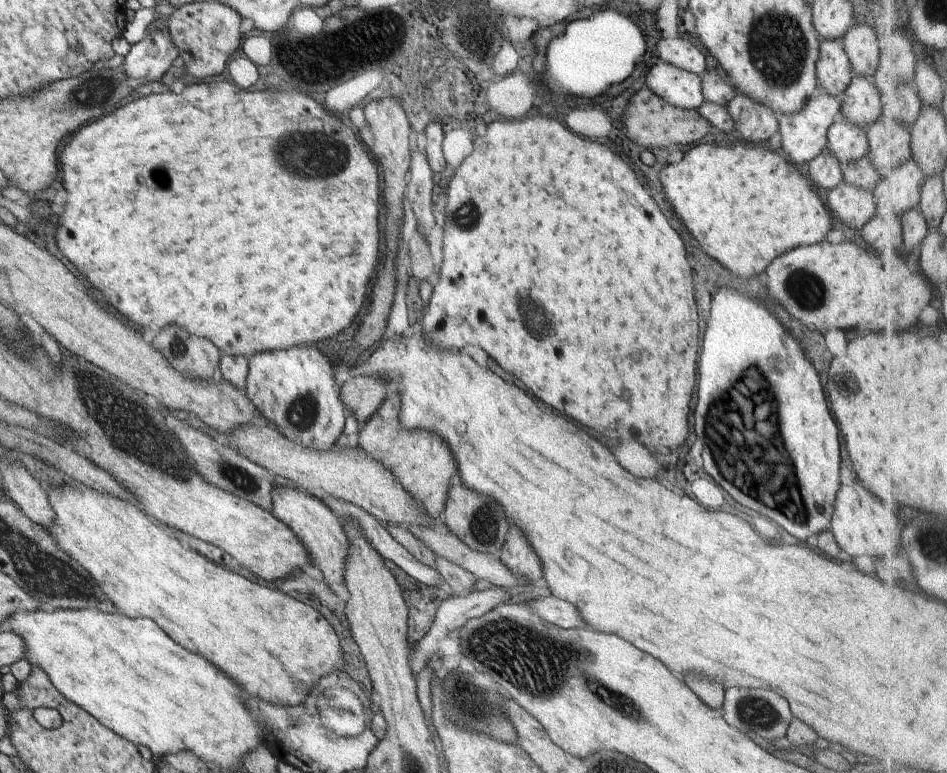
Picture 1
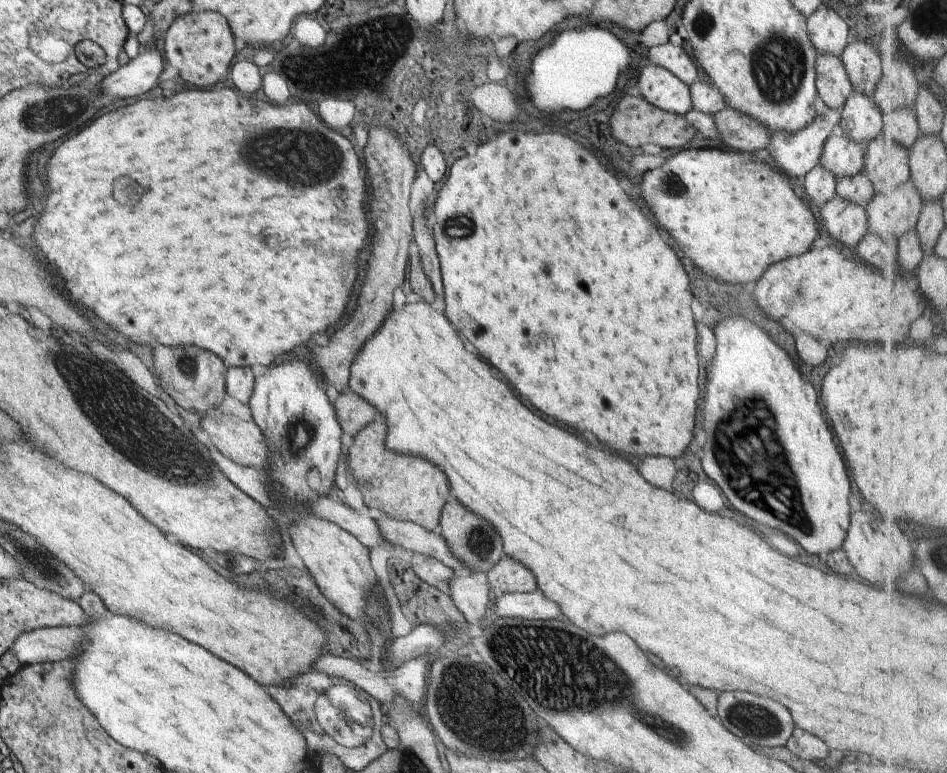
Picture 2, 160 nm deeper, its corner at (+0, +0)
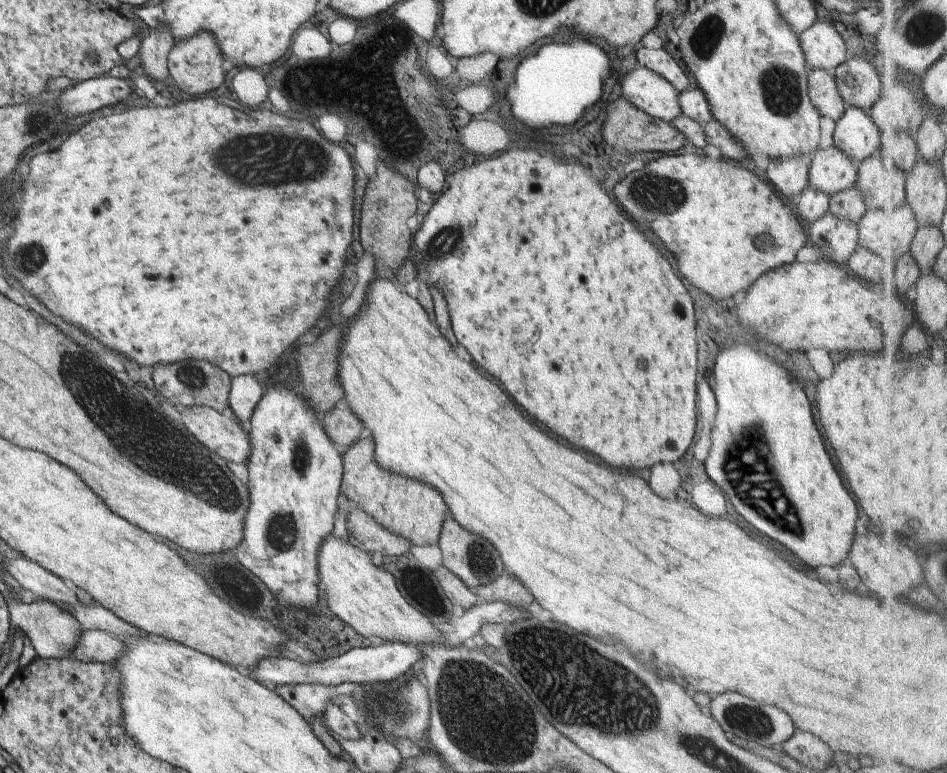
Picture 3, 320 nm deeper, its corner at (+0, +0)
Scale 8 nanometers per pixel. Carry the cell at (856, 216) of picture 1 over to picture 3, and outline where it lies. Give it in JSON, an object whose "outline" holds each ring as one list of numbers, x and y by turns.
{"outline":[[826,213,810,225,809,238,820,256,838,264,847,264,859,246,857,224]]}

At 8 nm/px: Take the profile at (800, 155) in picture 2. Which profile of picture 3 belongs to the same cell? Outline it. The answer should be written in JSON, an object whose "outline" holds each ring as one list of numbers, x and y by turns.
{"outline":[[806,156,770,159,766,176,780,197,794,197,809,186,809,159]]}

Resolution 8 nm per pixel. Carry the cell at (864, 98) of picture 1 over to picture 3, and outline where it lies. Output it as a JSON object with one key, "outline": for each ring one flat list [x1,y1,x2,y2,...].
{"outline":[[848,107,835,122,833,146,841,150,857,167,879,150,881,132,869,114]]}

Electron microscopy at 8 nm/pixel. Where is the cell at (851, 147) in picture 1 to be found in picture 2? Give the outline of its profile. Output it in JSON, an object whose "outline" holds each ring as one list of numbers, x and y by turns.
{"outline":[[836,131,825,142,819,164,838,180,858,175,864,170,865,149,866,146]]}

